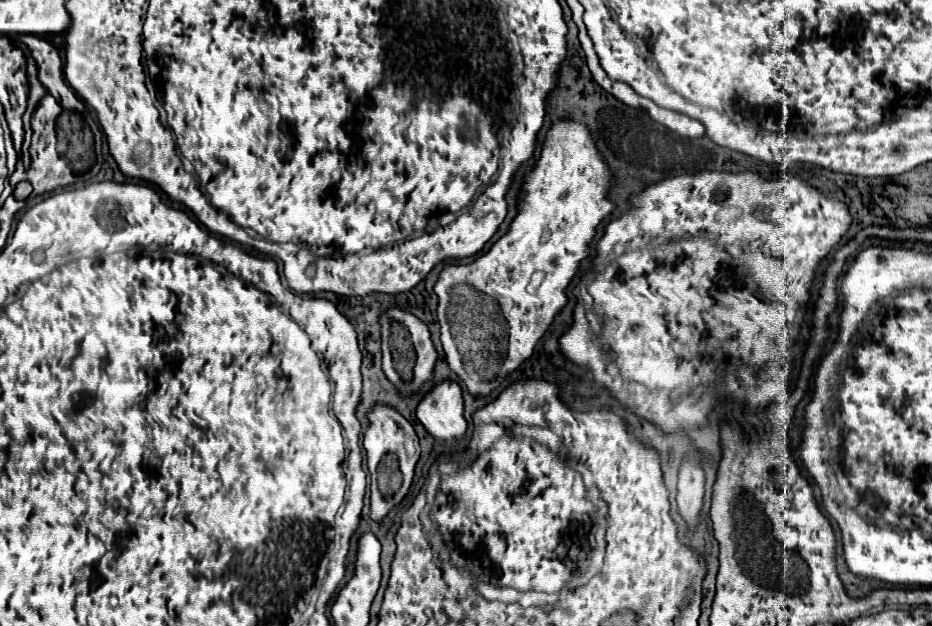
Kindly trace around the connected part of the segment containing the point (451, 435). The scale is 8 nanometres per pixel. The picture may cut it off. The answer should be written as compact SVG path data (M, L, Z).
M457 382L437 384L417 406L417 418L425 430L441 442L457 442L467 432L463 396Z

